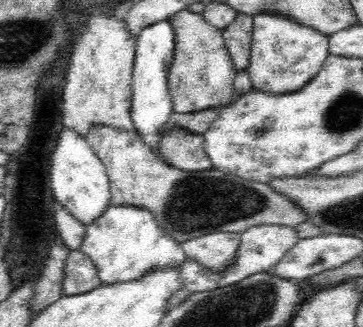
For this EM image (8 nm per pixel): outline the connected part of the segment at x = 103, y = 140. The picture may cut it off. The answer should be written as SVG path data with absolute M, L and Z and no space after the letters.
M96 124L89 127L89 134L86 138L90 147L105 165L106 174L110 179L111 203L148 209L154 214L158 224L181 245L188 239L196 239L196 237L220 233L220 231L242 234L256 225L296 227L307 221L304 209L301 209L286 195L275 191L268 183L243 179L216 169L182 171L165 163L149 145L144 143L137 132Z

